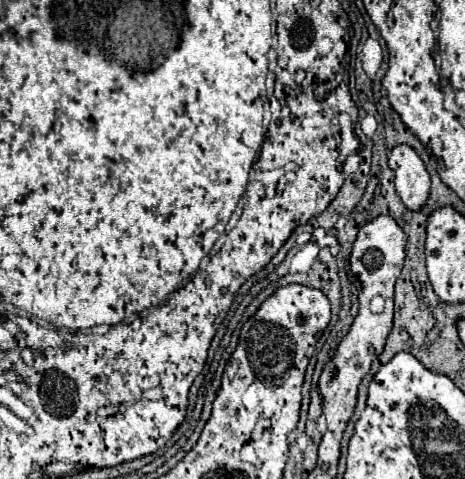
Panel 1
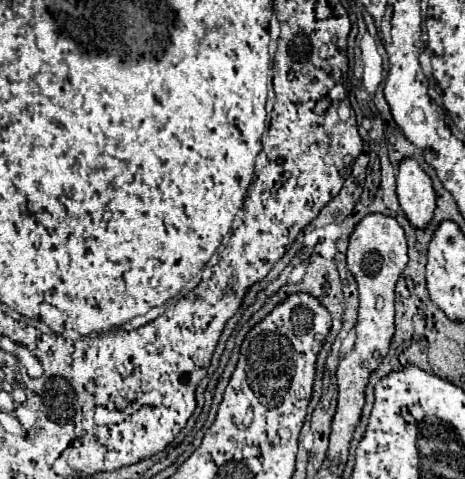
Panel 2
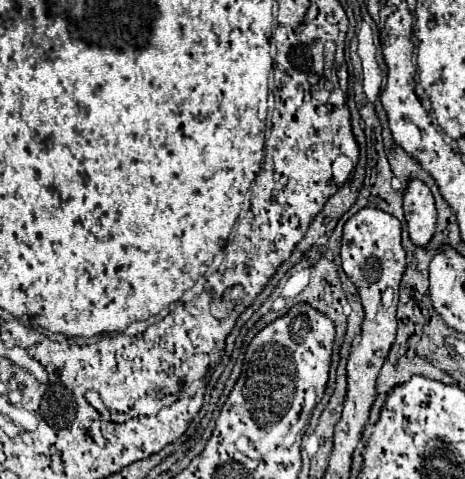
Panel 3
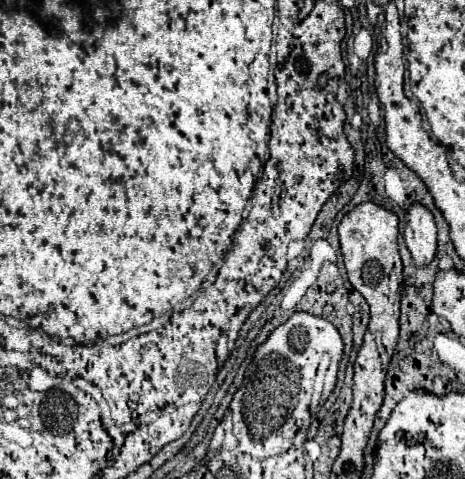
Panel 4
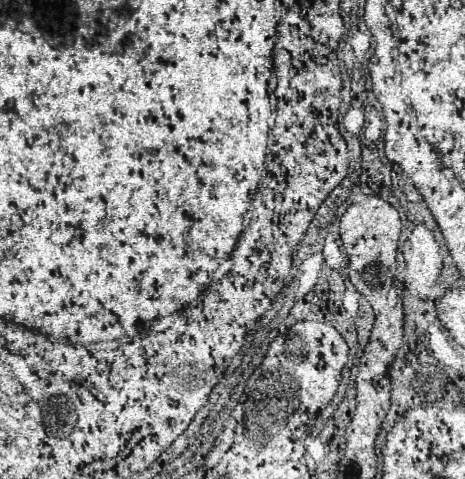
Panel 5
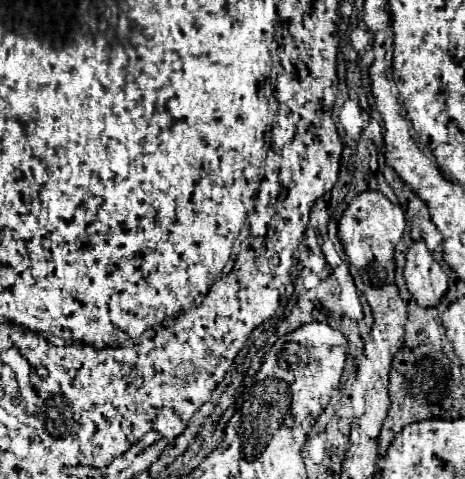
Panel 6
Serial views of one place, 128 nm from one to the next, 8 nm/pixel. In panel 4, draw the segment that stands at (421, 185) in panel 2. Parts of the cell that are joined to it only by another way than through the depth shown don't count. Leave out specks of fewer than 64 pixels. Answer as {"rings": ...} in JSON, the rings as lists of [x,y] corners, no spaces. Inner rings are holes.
{"rings":[[[410,204],[408,224],[404,230],[406,246],[416,266],[428,264],[436,254],[436,224],[432,212],[424,204]]]}

